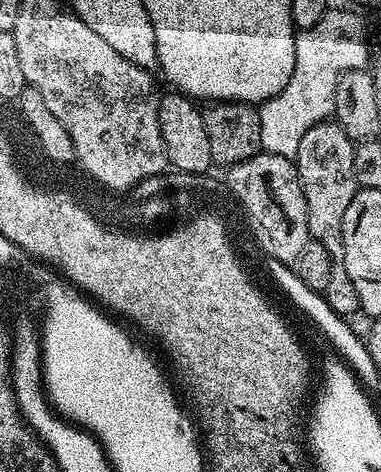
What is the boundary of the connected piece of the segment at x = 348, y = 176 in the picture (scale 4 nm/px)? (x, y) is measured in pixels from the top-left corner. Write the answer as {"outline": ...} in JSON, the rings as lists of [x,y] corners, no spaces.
{"outline":[[[325,122],[307,130],[298,143],[298,152],[294,163],[296,173],[306,200],[306,226],[308,235],[326,246],[332,255],[333,263],[330,282],[326,282],[322,293],[323,303],[330,310],[345,318],[352,318],[360,312],[358,290],[344,269],[344,247],[342,246],[342,218],[346,218],[346,209],[358,190],[358,181],[354,178],[354,141],[341,130],[335,122]]]}

